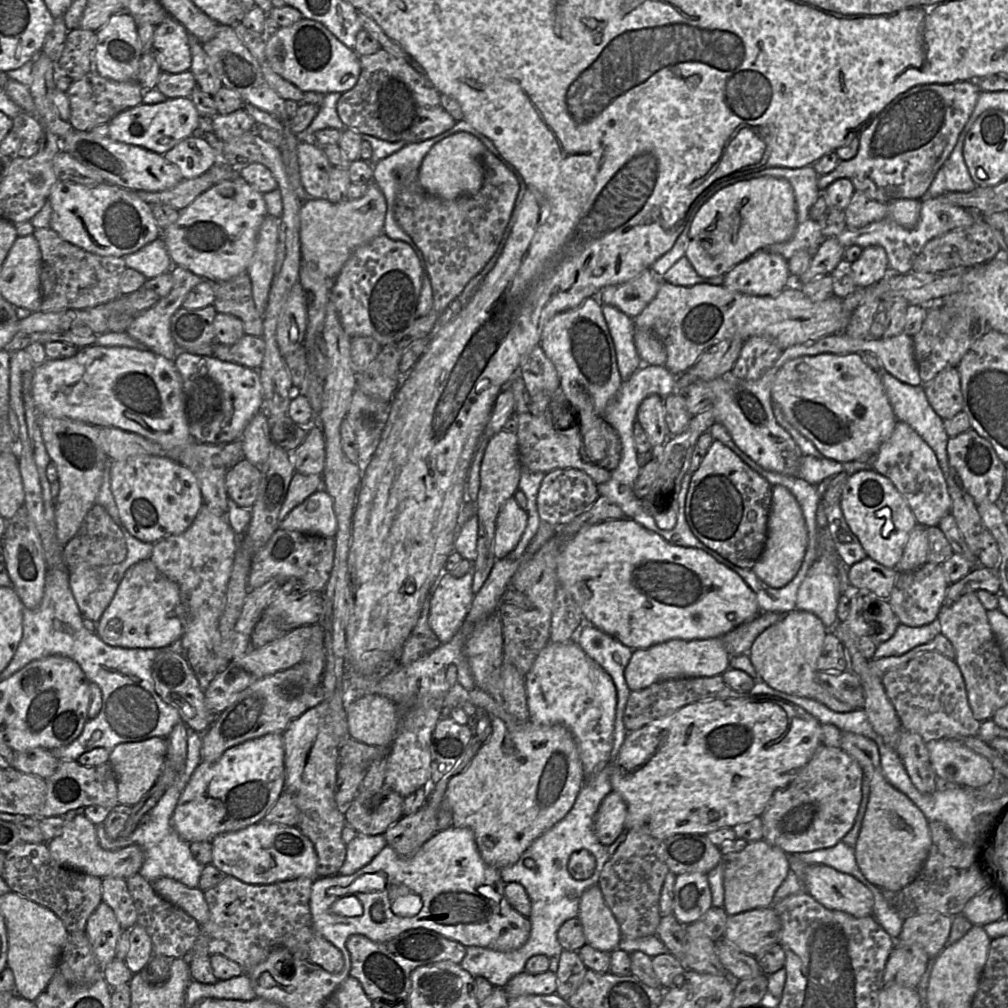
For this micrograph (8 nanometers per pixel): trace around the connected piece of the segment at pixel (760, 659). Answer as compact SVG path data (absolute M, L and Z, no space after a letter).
M795 609L785 614L780 621L768 627L758 636L748 653L751 663L758 674L758 680L764 681L771 688L780 692L818 701L834 712L852 712L854 708L851 705L833 697L817 682L817 661L828 631L822 621L813 613Z

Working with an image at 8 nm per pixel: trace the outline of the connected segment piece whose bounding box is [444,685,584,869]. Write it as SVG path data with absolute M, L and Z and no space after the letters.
M455 685L444 695L444 708L461 707L464 702L485 712L490 718L492 733L467 768L448 781L444 801L452 811L452 825L471 829L484 862L502 869L517 862L535 839L570 811L584 782L582 764L573 736L563 725L544 726L529 719L520 722L505 712L483 689L468 690Z

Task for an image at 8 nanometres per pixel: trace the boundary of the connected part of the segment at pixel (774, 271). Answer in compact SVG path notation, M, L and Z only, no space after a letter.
M760 250L724 274L723 286L752 296L776 296L791 285L788 261Z

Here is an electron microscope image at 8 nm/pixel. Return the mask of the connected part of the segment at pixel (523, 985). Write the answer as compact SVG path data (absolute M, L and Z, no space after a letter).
M549 970L535 975L523 971L512 977L503 989L509 1000L522 995L557 994L557 974Z

